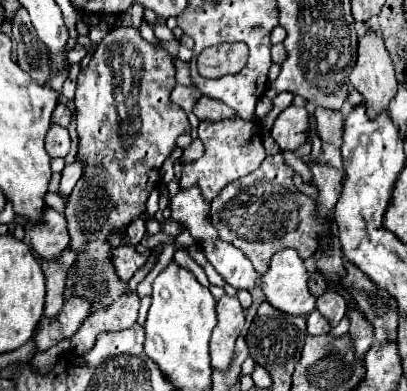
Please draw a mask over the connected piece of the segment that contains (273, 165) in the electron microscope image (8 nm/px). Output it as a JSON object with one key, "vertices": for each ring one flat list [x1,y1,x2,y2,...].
{"vertices":[[282,154,268,156,256,172,228,184,214,198,212,222,218,236,240,248,260,274,268,270,270,258,282,248,298,250,304,260,314,256,320,248,326,220,314,218,314,200,302,194,292,178,294,170,286,164]]}

